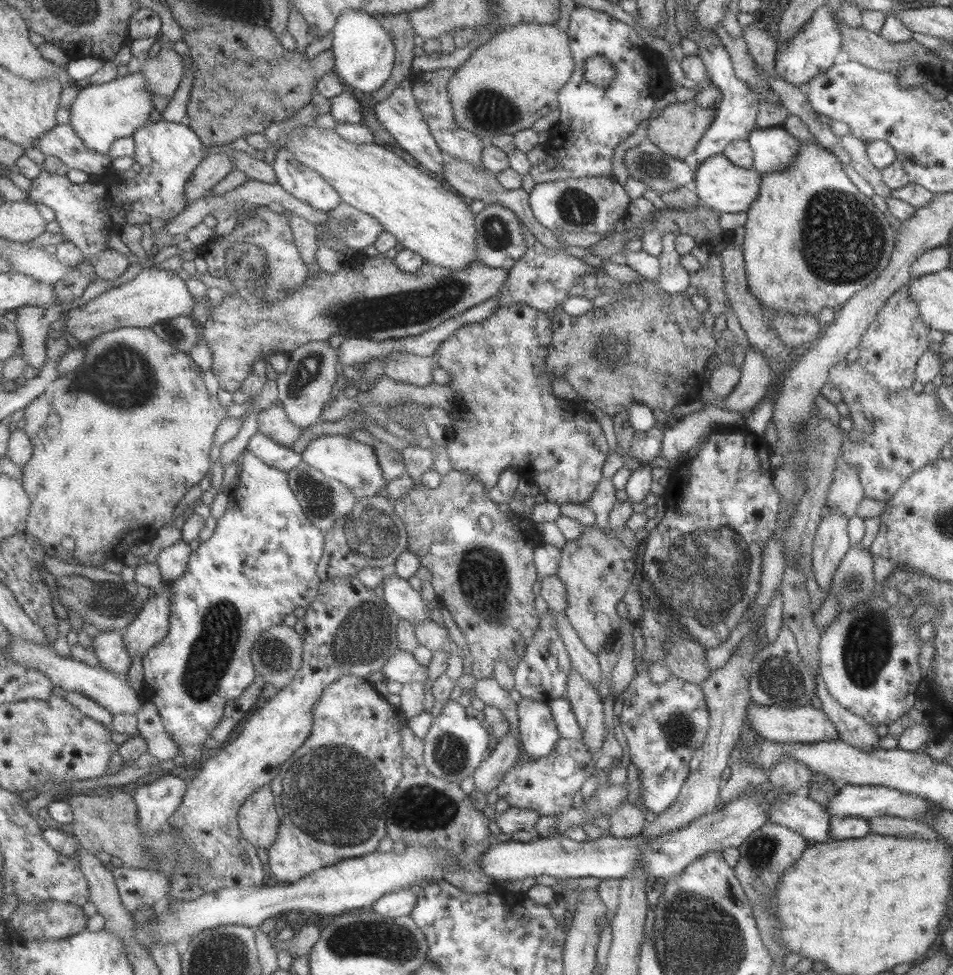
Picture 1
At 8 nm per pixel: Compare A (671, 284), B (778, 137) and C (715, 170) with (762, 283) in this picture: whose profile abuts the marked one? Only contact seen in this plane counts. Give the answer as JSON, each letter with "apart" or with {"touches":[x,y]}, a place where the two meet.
{"A":"apart","B":{"touches":[788,165]},"C":{"touches":[757,192]}}

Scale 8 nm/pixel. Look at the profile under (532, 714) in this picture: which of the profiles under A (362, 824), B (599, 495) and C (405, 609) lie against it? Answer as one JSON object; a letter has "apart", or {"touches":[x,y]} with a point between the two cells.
{"A":"apart","B":"apart","C":"apart"}

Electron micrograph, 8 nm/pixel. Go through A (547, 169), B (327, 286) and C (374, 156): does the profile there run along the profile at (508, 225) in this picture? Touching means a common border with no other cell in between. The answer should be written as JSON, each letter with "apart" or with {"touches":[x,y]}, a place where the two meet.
{"A":"apart","B":{"touches":[491,267]},"C":{"touches":[474,239]}}

